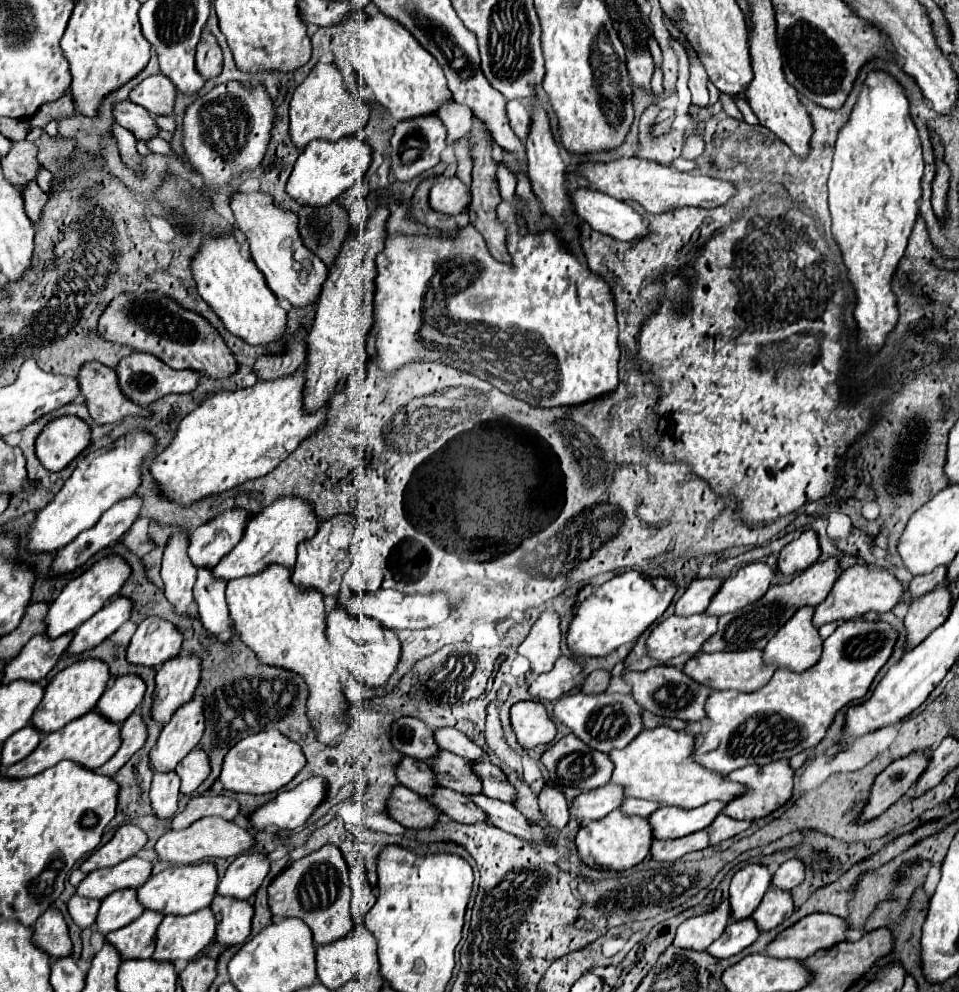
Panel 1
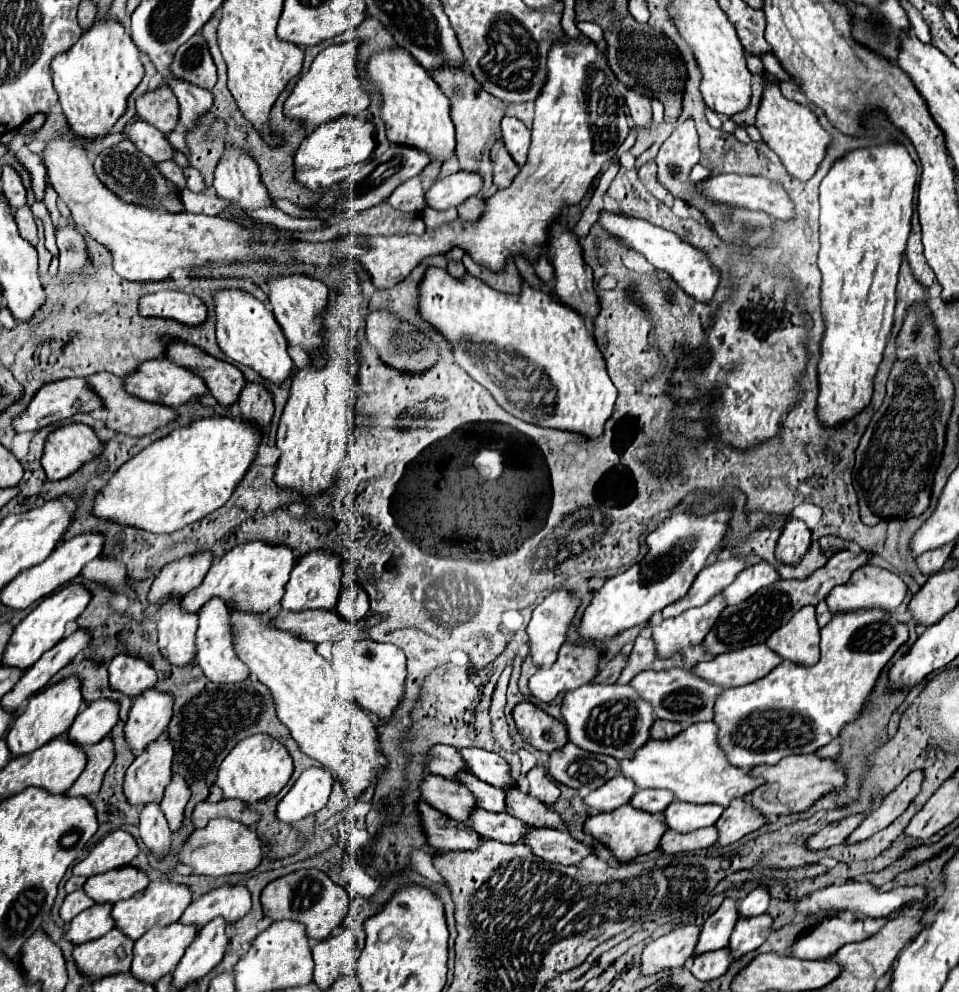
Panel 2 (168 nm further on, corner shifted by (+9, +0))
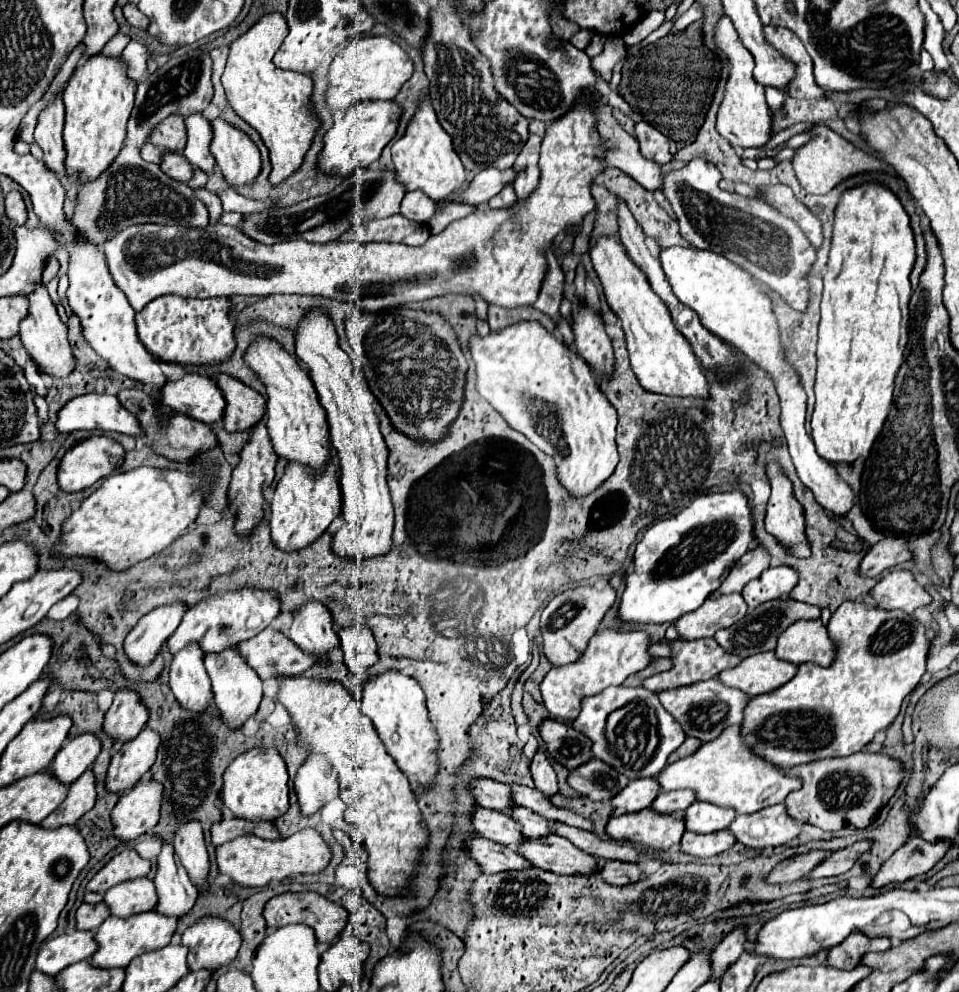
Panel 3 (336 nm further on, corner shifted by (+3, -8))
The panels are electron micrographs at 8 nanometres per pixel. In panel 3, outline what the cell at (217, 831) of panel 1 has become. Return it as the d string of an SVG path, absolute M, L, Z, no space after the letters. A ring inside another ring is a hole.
M311 828L279 840L263 840L255 834L245 834L221 844L215 854L219 874L227 874L235 884L243 888L261 888L267 886L271 880L283 880L291 874L315 874L321 872L331 860L329 846L323 842L319 832Z

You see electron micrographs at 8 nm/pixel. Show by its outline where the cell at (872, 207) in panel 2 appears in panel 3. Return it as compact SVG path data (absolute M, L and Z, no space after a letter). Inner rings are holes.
M865 182L847 188L835 208L829 262L823 276L825 290L821 300L817 342L819 366L815 382L817 402L811 418L811 438L819 456L829 462L853 464L859 456L867 456L889 414L895 374L903 362L903 350L907 344L907 314L911 298L909 274L913 264L915 236L909 214L899 196L881 182Z

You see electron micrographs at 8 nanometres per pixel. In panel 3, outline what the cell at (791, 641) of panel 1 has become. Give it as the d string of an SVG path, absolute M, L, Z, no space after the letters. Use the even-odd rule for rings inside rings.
M797 620L779 636L775 656L797 666L803 662L829 666L835 646L821 620Z

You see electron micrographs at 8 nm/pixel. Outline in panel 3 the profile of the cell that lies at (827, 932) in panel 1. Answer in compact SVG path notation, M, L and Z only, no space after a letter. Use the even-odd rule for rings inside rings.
M851 932L847 936L847 940L843 940L841 944L833 946L827 952L827 966L829 968L839 968L839 970L853 970L861 956L869 950L873 952L883 952L891 948L891 940L889 938L869 938L863 932Z

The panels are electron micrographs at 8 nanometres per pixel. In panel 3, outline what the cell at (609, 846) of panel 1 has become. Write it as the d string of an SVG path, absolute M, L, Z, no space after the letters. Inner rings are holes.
M651 808L639 814L613 816L607 824L607 836L611 840L639 844L651 850L669 850L681 842L683 832L683 812L657 814Z

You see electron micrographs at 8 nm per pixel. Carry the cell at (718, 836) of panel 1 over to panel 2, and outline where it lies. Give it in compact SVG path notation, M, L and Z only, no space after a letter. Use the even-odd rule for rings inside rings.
M733 800L729 808L725 808L725 812L721 814L721 818L717 820L717 828L719 828L719 844L727 846L733 844L737 840L741 840L743 836L759 830L761 826L769 824L771 820L767 816L763 816L759 810L755 810L753 806L749 806L745 800Z

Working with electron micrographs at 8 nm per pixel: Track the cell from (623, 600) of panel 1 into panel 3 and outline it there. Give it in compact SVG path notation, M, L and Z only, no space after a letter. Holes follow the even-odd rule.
M739 490L703 494L679 514L651 526L635 550L635 568L617 610L617 624L663 624L697 610L721 586L753 540L747 496Z

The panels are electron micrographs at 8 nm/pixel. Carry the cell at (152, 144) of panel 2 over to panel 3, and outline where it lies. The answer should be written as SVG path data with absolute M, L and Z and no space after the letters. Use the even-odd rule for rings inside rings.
M169 150L163 152L159 168L161 168L167 176L171 176L171 178L175 178L175 180L179 180L179 182L191 180L191 176L193 176L193 166L191 166L191 162L187 162L187 158L185 158L183 154L179 154L179 152L169 152Z

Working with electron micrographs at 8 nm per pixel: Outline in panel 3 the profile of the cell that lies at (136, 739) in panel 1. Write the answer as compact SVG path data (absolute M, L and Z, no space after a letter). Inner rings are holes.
M93 770L83 772L71 786L65 802L51 812L41 824L43 826L61 826L61 824L75 824L83 814L87 814L95 806L95 774Z

